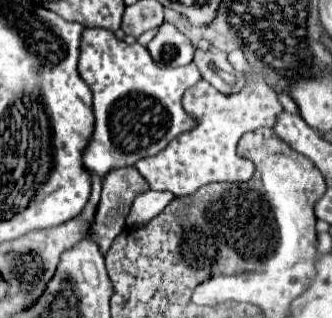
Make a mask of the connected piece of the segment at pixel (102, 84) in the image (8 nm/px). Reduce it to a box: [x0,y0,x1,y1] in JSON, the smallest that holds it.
[78,28,202,178]

